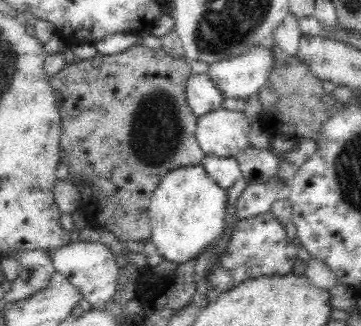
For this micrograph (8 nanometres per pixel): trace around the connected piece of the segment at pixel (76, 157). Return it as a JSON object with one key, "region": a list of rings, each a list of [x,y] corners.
{"region":[[[142,43],[132,45],[123,53],[104,56],[97,55],[89,59],[83,59],[78,64],[65,65],[61,71],[48,77],[49,86],[51,86],[51,90],[55,94],[57,109],[60,115],[60,162],[69,168],[67,179],[71,181],[72,185],[76,186],[81,197],[77,212],[85,215],[87,224],[101,227],[103,230],[107,229],[124,246],[132,241],[145,242],[152,236],[147,211],[161,177],[171,170],[201,164],[205,157],[195,138],[198,117],[193,115],[185,99],[185,85],[190,71],[190,65],[185,60],[185,57],[175,60],[162,47],[154,50],[145,47]]]}

